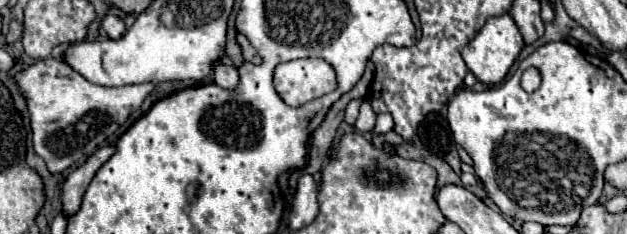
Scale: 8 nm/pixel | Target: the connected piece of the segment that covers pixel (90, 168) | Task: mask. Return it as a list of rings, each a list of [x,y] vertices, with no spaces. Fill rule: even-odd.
[[[105,146],[105,148],[99,148],[95,154],[91,154],[91,158],[87,158],[87,162],[79,168],[75,168],[65,184],[63,184],[63,216],[69,218],[73,216],[79,208],[81,208],[81,200],[83,200],[83,194],[89,186],[89,182],[93,180],[95,172],[109,160],[109,156],[115,152],[113,146]]]

